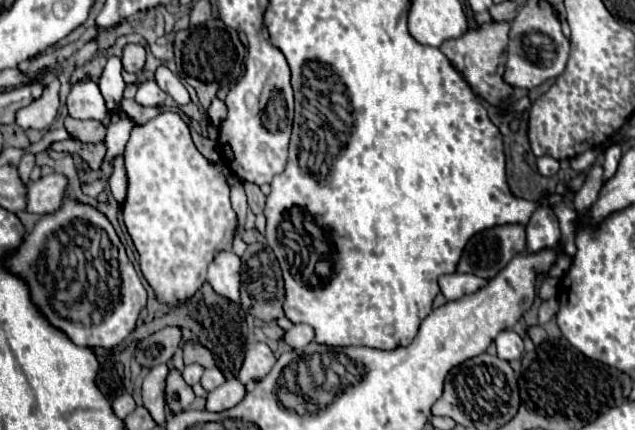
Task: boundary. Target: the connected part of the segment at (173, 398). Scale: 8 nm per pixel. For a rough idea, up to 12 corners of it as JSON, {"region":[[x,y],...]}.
{"region":[[176,370],[166,380],[166,402],[174,412],[186,410],[192,388]]}

